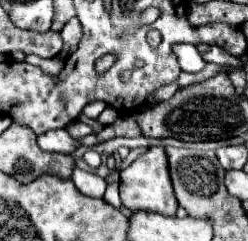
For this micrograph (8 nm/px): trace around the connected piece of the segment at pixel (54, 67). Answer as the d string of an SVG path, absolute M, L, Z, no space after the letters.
M26 56L26 62L42 68L46 74L58 74L64 68L64 60L60 56L56 58L38 58L38 56Z

